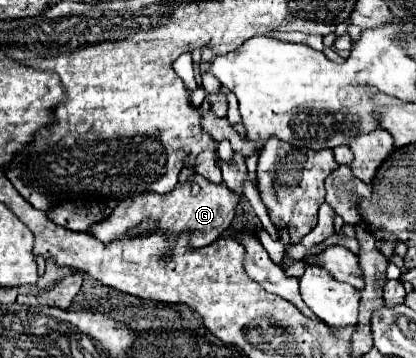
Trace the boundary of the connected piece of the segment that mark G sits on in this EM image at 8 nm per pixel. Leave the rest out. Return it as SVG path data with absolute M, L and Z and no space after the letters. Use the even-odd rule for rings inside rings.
M191 175L185 183L179 183L173 191L169 191L165 195L145 193L145 195L137 195L133 199L121 201L105 223L97 223L97 227L91 231L91 235L99 237L99 241L103 241L103 243L111 243L113 239L125 239L127 231L133 229L135 225L143 223L145 219L157 219L161 227L155 233L179 235L181 231L189 231L191 247L205 247L205 245L213 243L231 225L231 221L235 217L237 203L239 203L239 193L227 189L225 183L215 185L201 175ZM191 183L197 183L201 187L201 191L197 195L191 193Z

